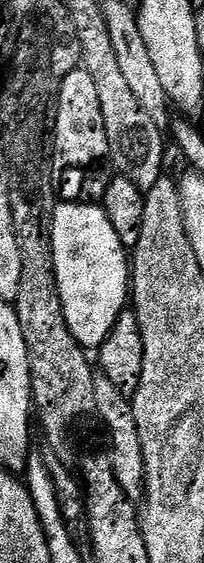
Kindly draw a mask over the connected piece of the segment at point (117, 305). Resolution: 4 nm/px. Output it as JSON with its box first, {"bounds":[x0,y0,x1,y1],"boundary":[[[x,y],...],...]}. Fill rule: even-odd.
{"bounds":[53,201,131,351],"boundary":[[[58,201],[53,217],[53,259],[67,328],[71,328],[71,336],[75,336],[86,351],[96,351],[107,340],[111,328],[115,328],[115,320],[119,320],[122,310],[126,309],[131,294],[131,258],[115,228],[111,228],[104,206],[92,202]]]}

